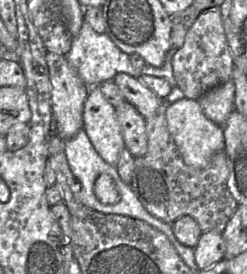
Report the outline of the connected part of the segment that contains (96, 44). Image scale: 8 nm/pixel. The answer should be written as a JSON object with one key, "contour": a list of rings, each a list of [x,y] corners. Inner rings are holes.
{"contour":[[[84,21],[79,34],[73,38],[71,49],[65,57],[82,81],[89,87],[94,87],[104,81],[111,81],[118,73],[126,73],[134,77],[146,74],[164,78],[173,87],[177,84],[173,75],[172,58],[177,50],[178,48],[170,49],[166,54],[163,65],[160,67],[154,67],[146,63],[142,69],[136,69],[131,64],[130,55],[119,49],[106,32],[97,33],[89,23]]]}

